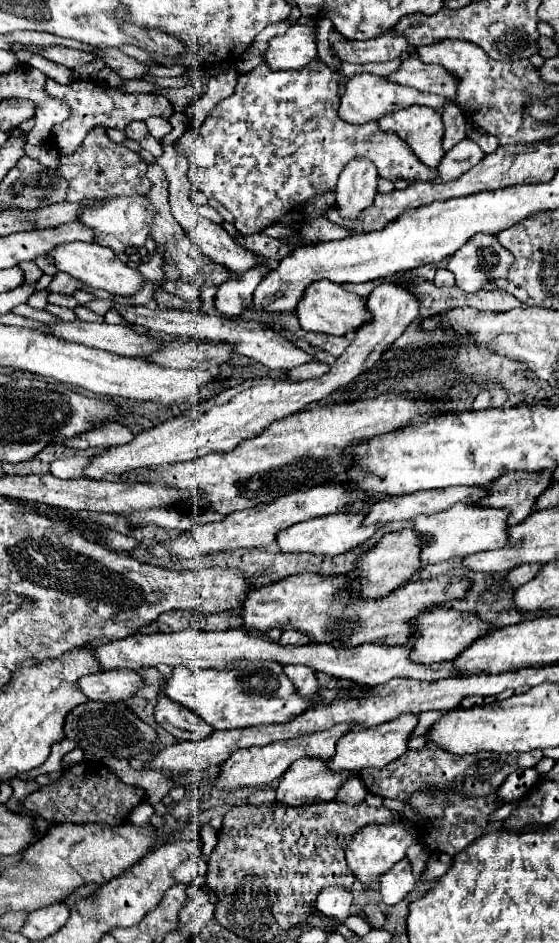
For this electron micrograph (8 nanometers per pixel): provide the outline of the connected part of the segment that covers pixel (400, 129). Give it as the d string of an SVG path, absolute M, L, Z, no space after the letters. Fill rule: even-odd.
M413 106L409 110L399 110L391 114L391 118L381 118L377 122L381 130L395 132L413 154L429 168L437 168L445 150L441 146L443 140L443 122L441 114L427 106Z

